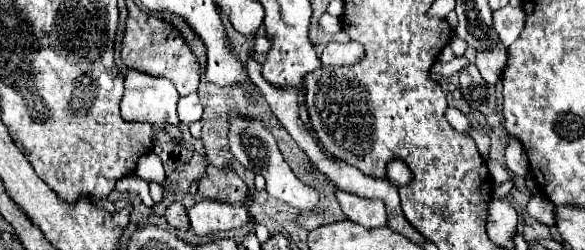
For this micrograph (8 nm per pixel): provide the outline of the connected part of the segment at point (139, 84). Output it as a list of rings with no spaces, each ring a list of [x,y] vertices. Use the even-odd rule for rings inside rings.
[[[128,71],[124,87],[124,97],[120,101],[124,121],[146,121],[158,129],[180,123],[176,115],[178,91],[168,79]]]

